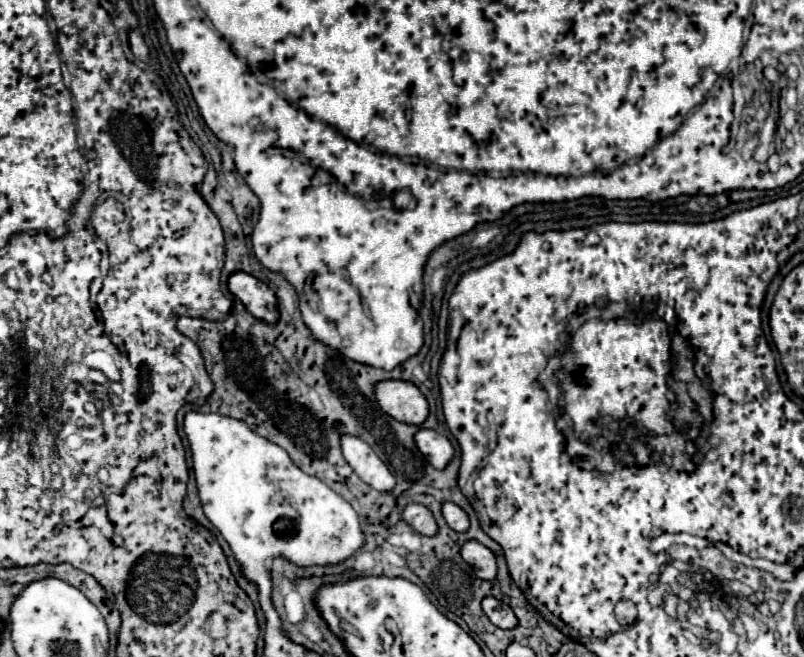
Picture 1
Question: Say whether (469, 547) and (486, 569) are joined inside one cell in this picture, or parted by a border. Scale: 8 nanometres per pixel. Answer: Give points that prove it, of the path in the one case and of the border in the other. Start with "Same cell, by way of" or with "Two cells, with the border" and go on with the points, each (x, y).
Same cell, by way of (478, 558)

